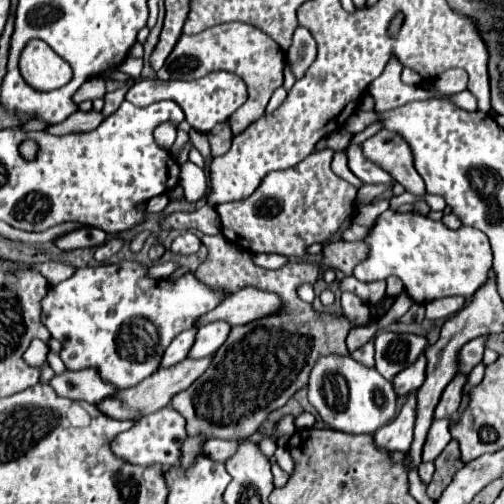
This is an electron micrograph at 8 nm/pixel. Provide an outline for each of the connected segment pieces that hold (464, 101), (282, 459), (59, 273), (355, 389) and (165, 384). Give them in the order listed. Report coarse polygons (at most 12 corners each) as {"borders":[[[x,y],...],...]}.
{"borders":[[[463,91],[457,103],[465,111],[477,109],[477,99]],[[277,449],[277,465],[287,475],[293,473],[293,459],[285,449]],[[55,263],[35,265],[51,285],[69,279],[71,265]],[[351,355],[315,361],[307,399],[329,427],[375,433],[391,383]],[[215,355],[159,369],[99,409],[137,419],[189,389]]]}

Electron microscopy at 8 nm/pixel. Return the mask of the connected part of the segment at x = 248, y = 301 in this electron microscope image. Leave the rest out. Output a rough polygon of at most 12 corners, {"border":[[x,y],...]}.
{"border":[[249,285],[201,317],[197,327],[219,319],[247,325],[279,313],[275,293]]}

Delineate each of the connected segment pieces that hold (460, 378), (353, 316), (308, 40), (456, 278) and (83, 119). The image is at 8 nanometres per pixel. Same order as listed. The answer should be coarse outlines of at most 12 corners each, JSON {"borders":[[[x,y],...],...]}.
{"borders":[[[465,373],[445,387],[435,417],[451,417],[461,405]],[[353,293],[341,295],[343,315],[359,325],[371,319],[369,307]],[[305,27],[293,35],[287,51],[297,79],[315,61],[313,35]],[[385,211],[361,281],[395,275],[415,303],[473,297],[489,239],[419,213]],[[75,111],[49,125],[51,135],[87,133],[105,119],[97,111]]]}

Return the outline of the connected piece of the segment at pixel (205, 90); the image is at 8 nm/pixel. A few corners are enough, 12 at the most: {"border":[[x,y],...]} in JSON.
{"border":[[235,73],[197,81],[141,79],[125,99],[175,101],[193,129],[209,133],[247,101]]}

